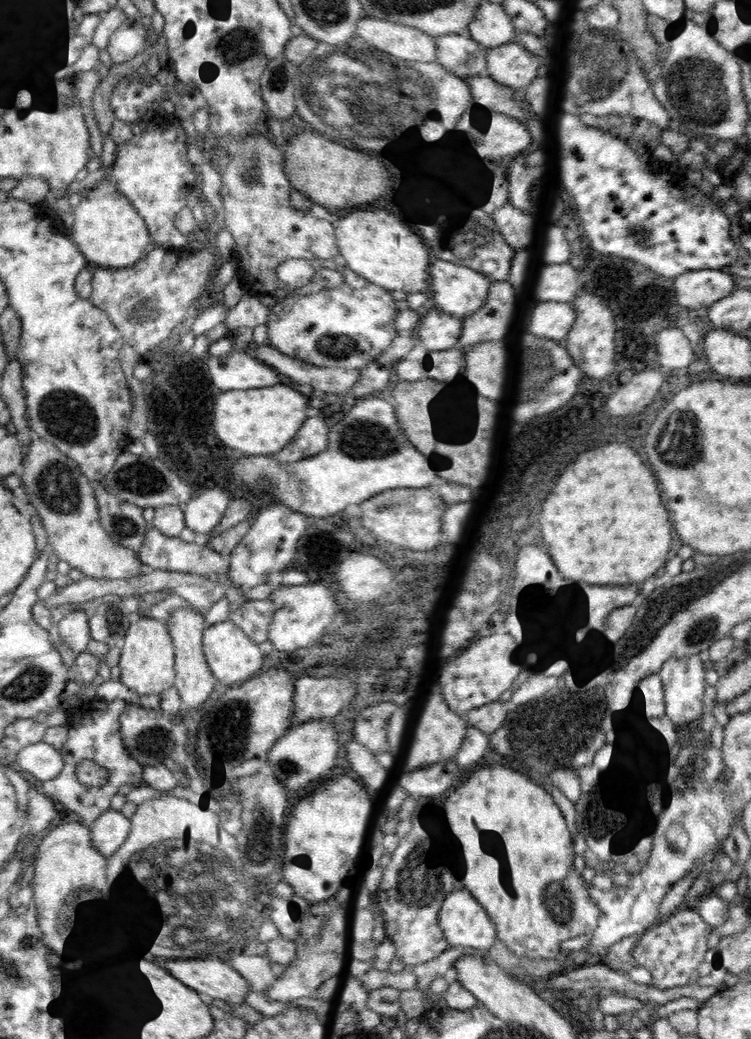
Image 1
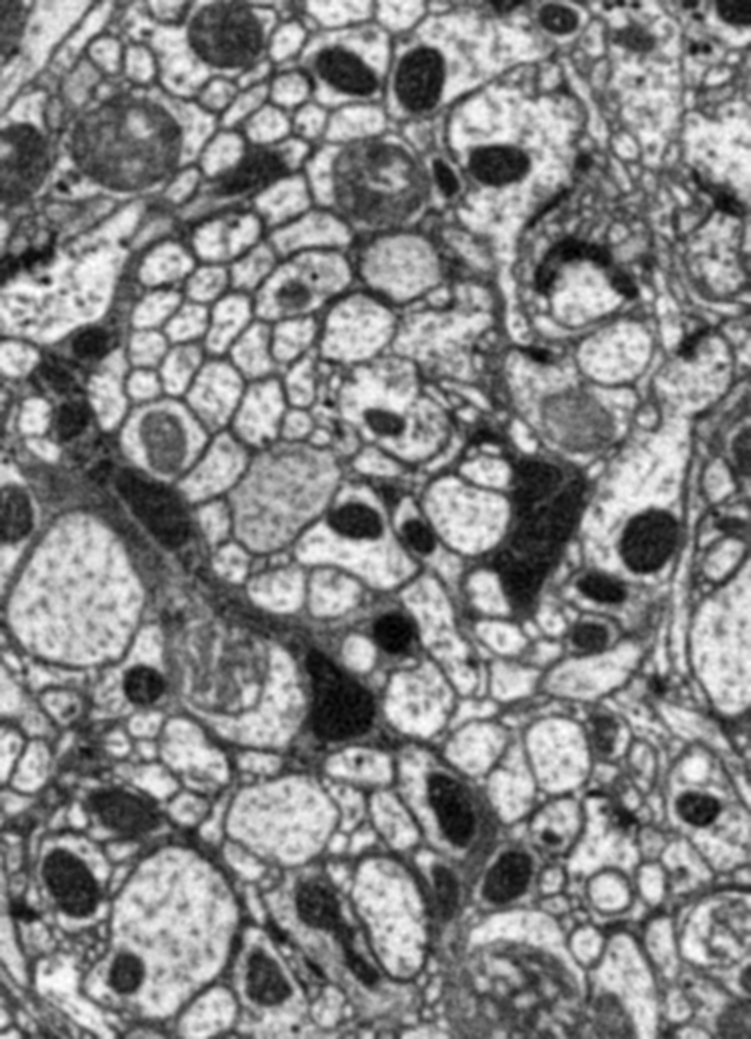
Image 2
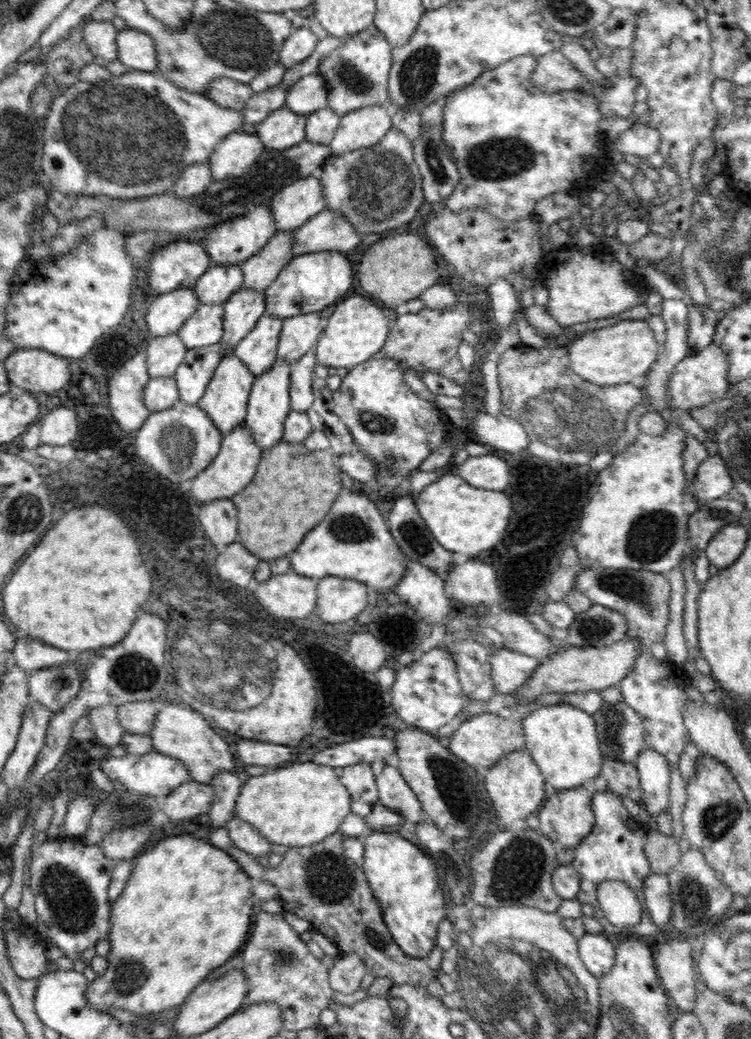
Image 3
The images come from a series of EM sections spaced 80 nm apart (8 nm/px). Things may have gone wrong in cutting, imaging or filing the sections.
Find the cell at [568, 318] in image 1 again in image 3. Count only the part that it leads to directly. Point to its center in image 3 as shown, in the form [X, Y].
[160, 393]

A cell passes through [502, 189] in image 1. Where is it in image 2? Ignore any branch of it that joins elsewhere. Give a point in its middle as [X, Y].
[320, 229]

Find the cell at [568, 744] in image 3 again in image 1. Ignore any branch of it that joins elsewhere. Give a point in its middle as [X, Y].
[147, 664]

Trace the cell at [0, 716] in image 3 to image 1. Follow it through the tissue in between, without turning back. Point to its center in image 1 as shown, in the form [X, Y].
[682, 680]

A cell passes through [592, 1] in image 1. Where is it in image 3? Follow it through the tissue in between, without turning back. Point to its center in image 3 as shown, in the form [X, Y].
[138, 54]

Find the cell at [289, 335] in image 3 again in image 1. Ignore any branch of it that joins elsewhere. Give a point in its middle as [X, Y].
[459, 291]

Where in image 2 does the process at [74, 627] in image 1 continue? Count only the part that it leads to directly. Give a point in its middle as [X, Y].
[642, 759]

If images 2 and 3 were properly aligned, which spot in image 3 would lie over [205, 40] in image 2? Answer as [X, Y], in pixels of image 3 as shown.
[210, 41]

